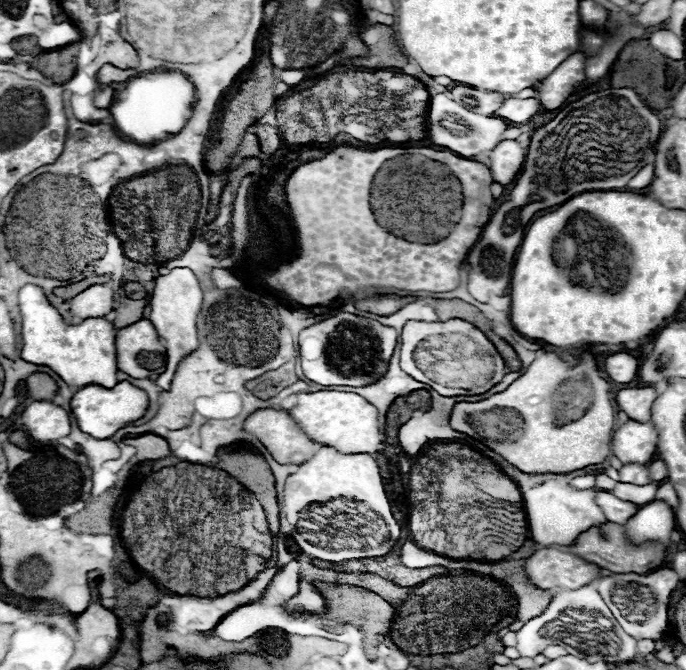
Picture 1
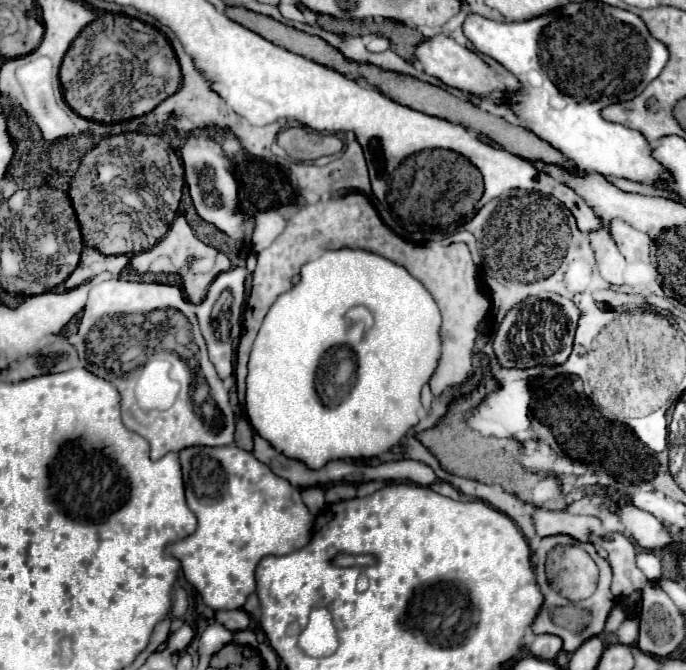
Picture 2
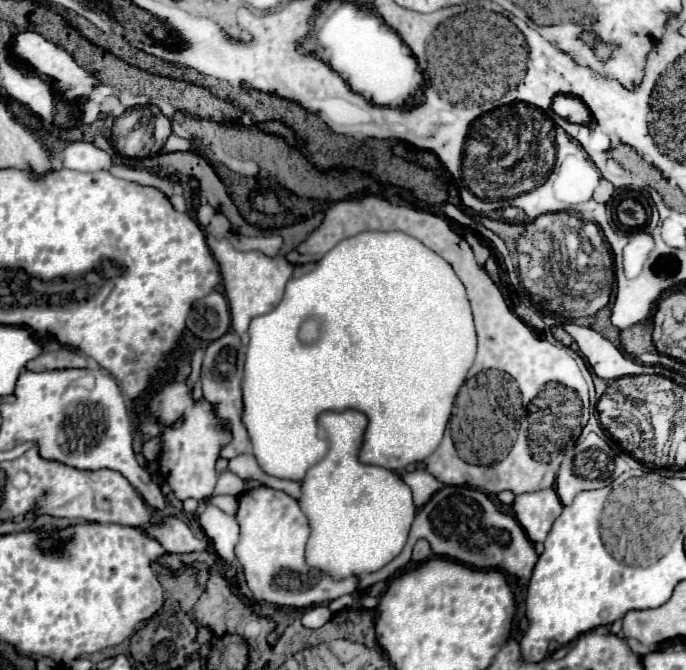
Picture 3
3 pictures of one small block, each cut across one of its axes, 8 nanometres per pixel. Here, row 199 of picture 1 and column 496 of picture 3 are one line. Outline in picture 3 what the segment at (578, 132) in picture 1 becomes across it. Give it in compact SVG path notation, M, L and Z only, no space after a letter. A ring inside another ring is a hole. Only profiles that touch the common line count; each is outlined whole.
M444 486L442 490L438 490L416 514L412 530L408 540L418 540L424 538L428 540L432 554L438 558L448 558L452 562L460 562L464 566L470 566L472 570L500 570L504 574L508 574L516 586L524 586L534 570L534 564L538 560L534 544L526 538L522 526L518 524L518 520L510 514L500 512L494 502L480 490L470 488L470 486Z

